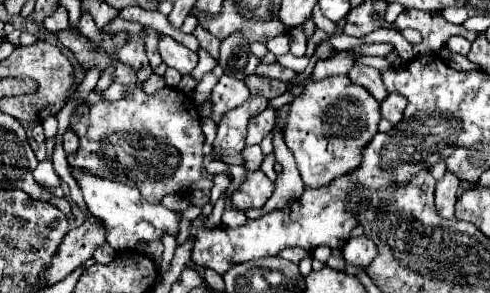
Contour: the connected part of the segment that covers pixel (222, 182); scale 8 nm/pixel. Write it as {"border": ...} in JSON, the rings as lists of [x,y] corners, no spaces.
{"border":[[[215,175],[213,177],[213,189],[211,189],[211,201],[217,203],[217,199],[221,197],[221,193],[229,187],[229,179],[225,175]]]}

